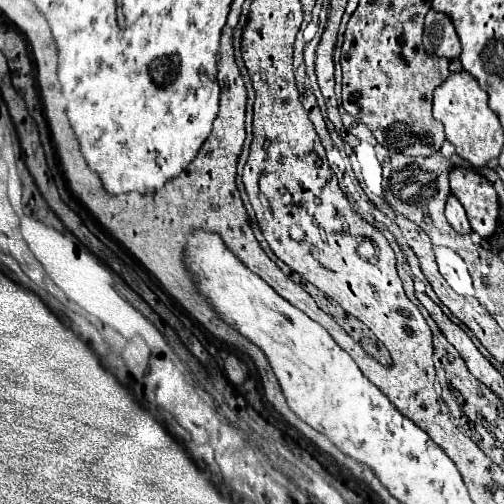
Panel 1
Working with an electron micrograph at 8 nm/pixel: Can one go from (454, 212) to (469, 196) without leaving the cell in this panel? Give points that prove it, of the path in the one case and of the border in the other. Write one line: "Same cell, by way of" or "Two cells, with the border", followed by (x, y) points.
Two cells, with the border (450, 194), (457, 196), (458, 200), (461, 202), (461, 205), (463, 205), (463, 207), (466, 209), (466, 214), (469, 223), (471, 224), (473, 234)

